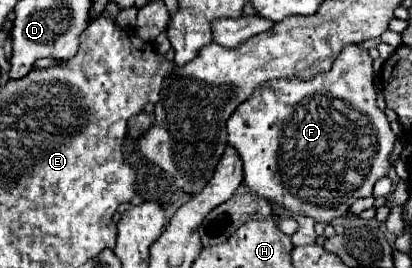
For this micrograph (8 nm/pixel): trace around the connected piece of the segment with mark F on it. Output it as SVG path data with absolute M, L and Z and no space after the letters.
M358 45L344 47L332 69L312 81L280 79L264 89L260 87L258 93L232 113L226 121L226 131L228 145L232 145L242 159L242 185L248 193L266 199L270 205L278 205L292 215L310 215L316 223L330 223L334 217L346 215L356 199L372 195L374 183L392 167L390 157L396 141L384 111L376 105L372 57Z

